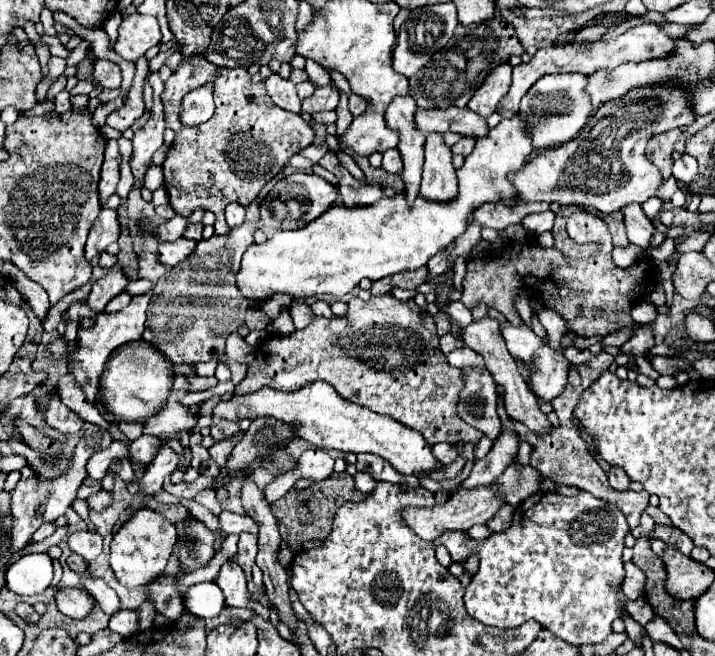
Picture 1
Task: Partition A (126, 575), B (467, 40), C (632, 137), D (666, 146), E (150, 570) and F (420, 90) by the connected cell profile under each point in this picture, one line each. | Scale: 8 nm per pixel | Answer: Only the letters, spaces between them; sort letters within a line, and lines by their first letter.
A E
B F
C
D

